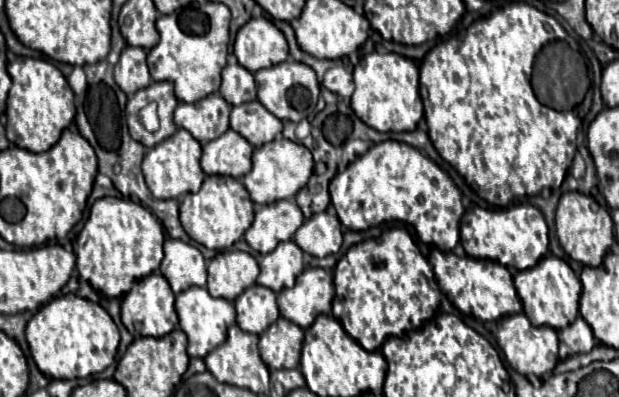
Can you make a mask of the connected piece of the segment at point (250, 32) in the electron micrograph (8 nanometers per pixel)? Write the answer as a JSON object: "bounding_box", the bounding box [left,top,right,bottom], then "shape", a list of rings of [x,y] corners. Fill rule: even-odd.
{"bounding_box":[233,17,289,73],"shape":[[[267,17],[249,19],[237,31],[233,53],[239,65],[251,73],[283,63],[289,57],[285,35]]]}

